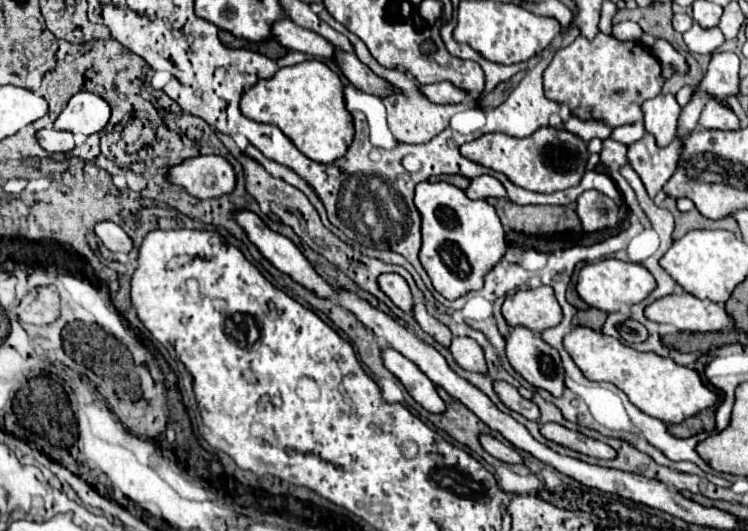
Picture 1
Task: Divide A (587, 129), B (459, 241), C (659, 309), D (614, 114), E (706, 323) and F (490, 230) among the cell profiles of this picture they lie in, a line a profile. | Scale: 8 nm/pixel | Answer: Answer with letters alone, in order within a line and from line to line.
A
B F
C E
D

